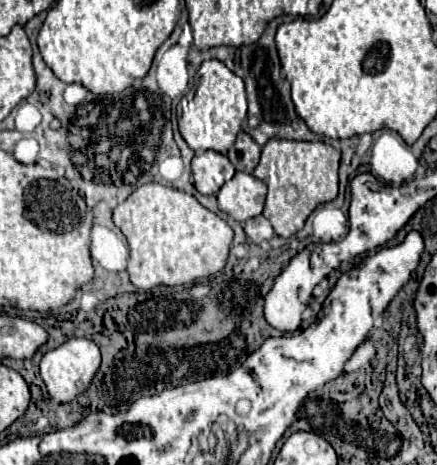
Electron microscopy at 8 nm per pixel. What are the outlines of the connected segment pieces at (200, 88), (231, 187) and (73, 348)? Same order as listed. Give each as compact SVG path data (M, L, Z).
M215 58L205 60L197 72L197 84L181 98L177 106L177 116L179 116L179 132L189 144L189 148L193 148L195 152L215 150L227 154L247 116L247 98L243 80L237 74L233 74L223 62Z
M237 172L217 194L219 210L235 218L237 222L245 222L263 212L267 186L247 172Z
M69 338L63 344L59 344L57 348L43 354L43 358L39 362L39 372L41 372L41 378L47 386L49 396L53 400L71 402L75 396L79 396L87 390L87 386L91 384L99 364L101 364L101 356L99 356L99 348L93 340L89 340L89 338Z

